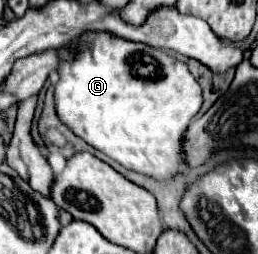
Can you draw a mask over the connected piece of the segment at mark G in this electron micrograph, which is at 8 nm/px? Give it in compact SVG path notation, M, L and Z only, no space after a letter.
M91 32L81 36L75 46L77 44L83 48L79 48L73 60L59 64L61 78L55 86L55 108L59 120L83 142L97 148L127 170L155 178L157 182L177 176L183 164L183 140L187 126L203 102L201 86L191 76L187 66L163 50L147 44L135 44L107 32Z

